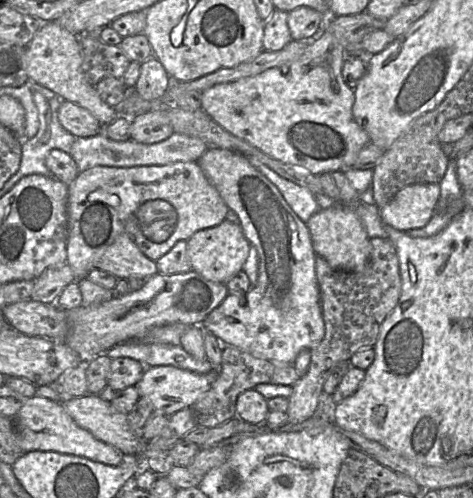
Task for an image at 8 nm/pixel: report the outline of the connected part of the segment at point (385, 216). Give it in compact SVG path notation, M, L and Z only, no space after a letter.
M439 183L411 184L380 208L380 218L385 226L404 232L422 228L436 212L439 197Z

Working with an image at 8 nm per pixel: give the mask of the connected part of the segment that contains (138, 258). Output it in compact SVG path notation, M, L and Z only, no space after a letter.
M127 233L120 234L109 245L102 256L96 261L96 269L112 273L119 279L129 279L131 276L149 278L158 273L156 261L145 256Z

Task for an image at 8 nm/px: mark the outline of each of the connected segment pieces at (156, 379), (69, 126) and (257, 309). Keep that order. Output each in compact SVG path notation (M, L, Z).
M160 365L146 367L135 386L140 397L151 401L154 410L161 410L167 416L172 416L180 409L192 407L212 387L217 377L218 369L206 374L199 374L171 365Z
M62 100L58 109L59 123L75 137L91 137L101 131L101 123L85 108Z
M208 148L197 163L229 210L238 215L242 231L250 244L255 246L259 260L256 285L246 293L230 292L201 325L204 331L213 333L225 345L239 348L256 358L293 364L302 350L310 350L325 335L320 289L315 271L317 255L309 229L290 208L278 188L246 156L227 149Z

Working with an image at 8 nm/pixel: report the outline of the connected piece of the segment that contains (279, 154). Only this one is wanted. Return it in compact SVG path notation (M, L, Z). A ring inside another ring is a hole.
M322 29L314 39L308 42L308 46L304 53L293 62L270 68L255 76L241 78L234 82L217 84L204 90L201 92L201 109L227 132L245 140L247 143L276 160L304 168L313 175L345 171L353 166L357 154L370 143L368 134L356 123L352 115L352 106L355 100L354 89L351 89L344 82L342 77L342 65L346 57L347 55L344 48L337 38L329 30Z

